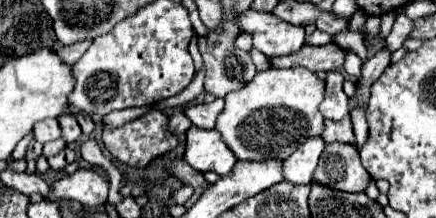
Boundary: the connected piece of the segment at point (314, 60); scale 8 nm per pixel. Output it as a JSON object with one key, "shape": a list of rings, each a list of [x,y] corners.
{"shape":[[[327,43],[327,45],[321,45],[321,47],[305,45],[293,55],[271,59],[271,63],[273,63],[273,67],[281,67],[281,69],[305,67],[313,73],[317,73],[317,71],[339,71],[343,67],[345,53],[347,51],[341,49],[335,43]]]}

